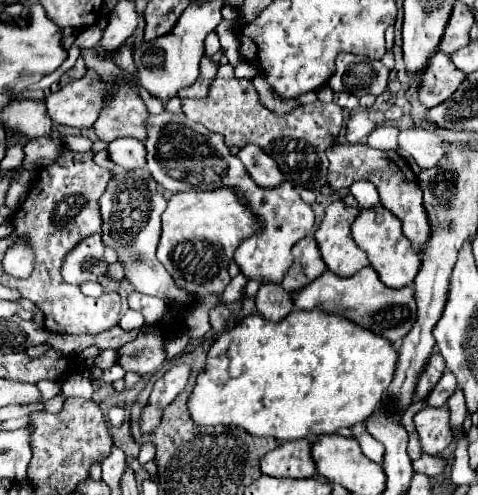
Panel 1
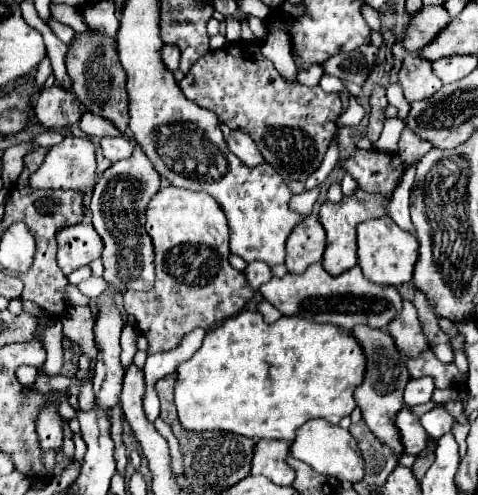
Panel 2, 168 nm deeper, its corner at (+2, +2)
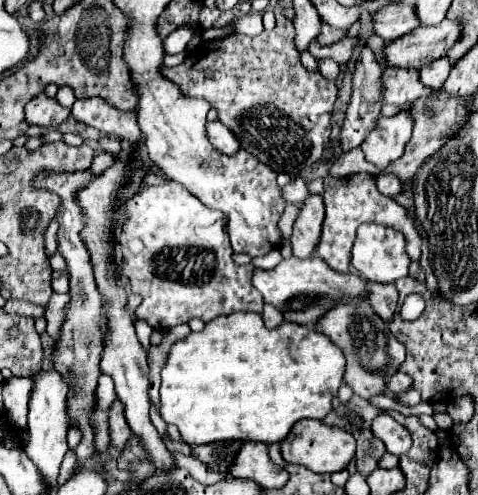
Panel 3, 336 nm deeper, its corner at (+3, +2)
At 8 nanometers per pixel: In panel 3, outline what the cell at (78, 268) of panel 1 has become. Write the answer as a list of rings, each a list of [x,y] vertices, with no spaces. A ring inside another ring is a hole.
[[[51,221],[43,239],[45,239],[45,253],[53,255],[57,251],[57,221]]]

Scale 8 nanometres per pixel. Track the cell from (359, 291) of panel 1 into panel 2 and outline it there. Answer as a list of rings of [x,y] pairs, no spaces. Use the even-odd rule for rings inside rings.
[[[316,263],[300,275],[286,273],[282,279],[272,277],[260,287],[260,293],[264,299],[276,305],[282,315],[300,315],[316,323],[332,323],[344,331],[350,331],[356,325],[372,325],[372,329],[384,329],[392,319],[400,315],[400,309],[404,307],[402,295],[396,287],[380,287],[370,283],[364,277],[360,265],[354,265],[346,273],[332,277],[320,263]]]

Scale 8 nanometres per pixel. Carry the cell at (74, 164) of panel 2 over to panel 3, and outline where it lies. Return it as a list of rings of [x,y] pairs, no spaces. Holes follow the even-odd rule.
[[[79,171],[79,173],[55,173],[55,175],[45,175],[45,177],[37,177],[33,181],[33,185],[37,189],[47,189],[53,191],[55,195],[59,195],[61,205],[59,205],[59,213],[57,213],[57,223],[59,223],[59,231],[57,231],[57,241],[59,241],[59,253],[63,255],[67,269],[69,269],[69,309],[65,315],[65,323],[61,325],[61,333],[59,339],[55,341],[53,347],[53,369],[59,371],[69,389],[73,389],[73,393],[67,395],[67,417],[69,417],[69,425],[77,425],[81,431],[81,443],[75,449],[75,455],[79,459],[79,463],[83,459],[87,459],[89,455],[93,455],[95,451],[95,433],[91,427],[91,415],[95,409],[95,389],[97,389],[97,379],[101,375],[99,369],[99,361],[101,361],[101,351],[103,351],[103,329],[99,329],[99,321],[103,317],[103,297],[97,291],[95,285],[95,277],[93,277],[93,265],[87,257],[87,249],[79,237],[79,231],[83,227],[83,213],[79,209],[79,205],[73,203],[75,191],[81,189],[83,185],[87,185],[91,181],[91,173],[89,171]]]

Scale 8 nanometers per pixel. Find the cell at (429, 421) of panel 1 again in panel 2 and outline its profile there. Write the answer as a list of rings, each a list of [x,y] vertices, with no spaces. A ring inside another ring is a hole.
[[[406,405],[396,415],[396,427],[400,429],[404,453],[408,455],[420,455],[430,445],[430,435],[424,431],[420,419],[412,413],[412,409]]]

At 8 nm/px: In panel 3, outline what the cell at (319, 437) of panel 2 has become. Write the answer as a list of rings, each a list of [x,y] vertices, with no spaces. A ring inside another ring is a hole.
[[[299,421],[299,425],[293,425],[291,433],[283,439],[281,455],[287,463],[299,463],[313,473],[335,473],[345,469],[355,455],[355,439],[351,433],[345,433],[339,427],[329,427],[321,421]]]

